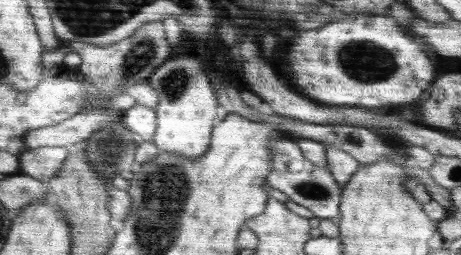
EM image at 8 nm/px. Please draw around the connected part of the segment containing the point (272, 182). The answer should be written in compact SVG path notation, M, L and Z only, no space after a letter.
M280 139L280 143L273 145L273 151L276 151L272 153L272 167L275 169L268 174L268 185L288 195L290 201L312 211L315 217L332 220L336 217L338 221L341 217L338 215L340 191L338 191L338 182L334 183L331 171L326 167L314 167L310 161L306 161L296 143L288 145Z

